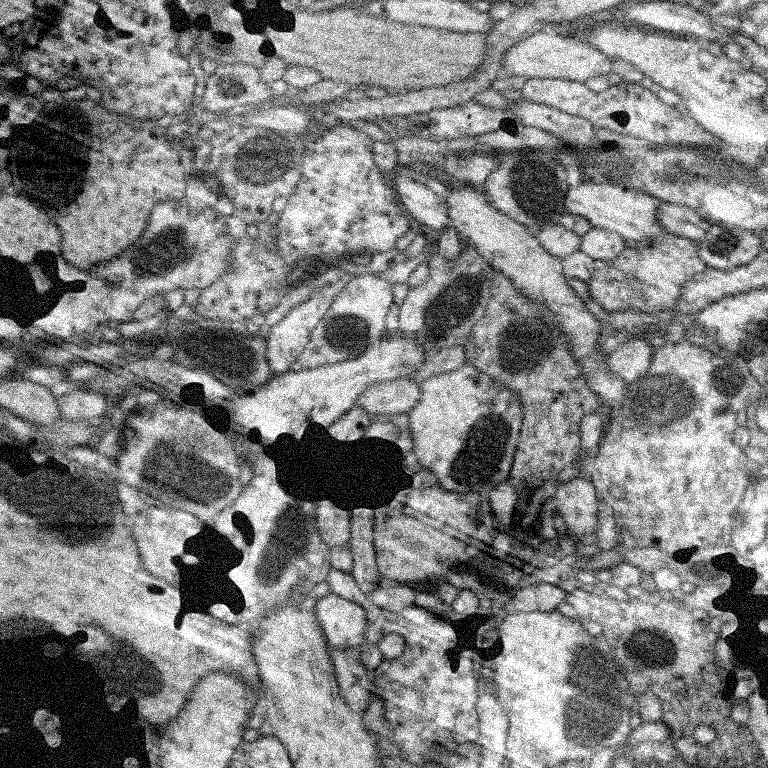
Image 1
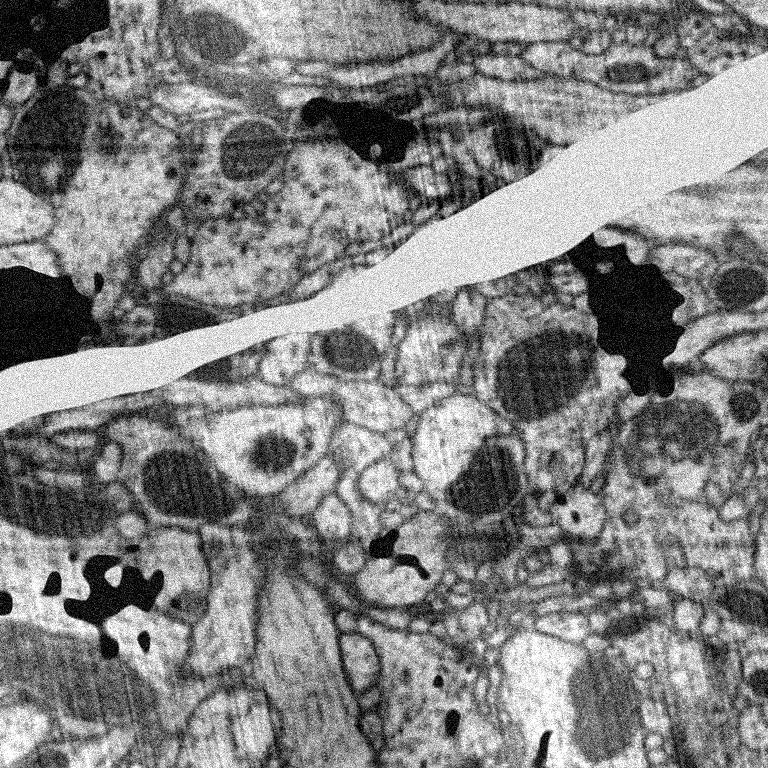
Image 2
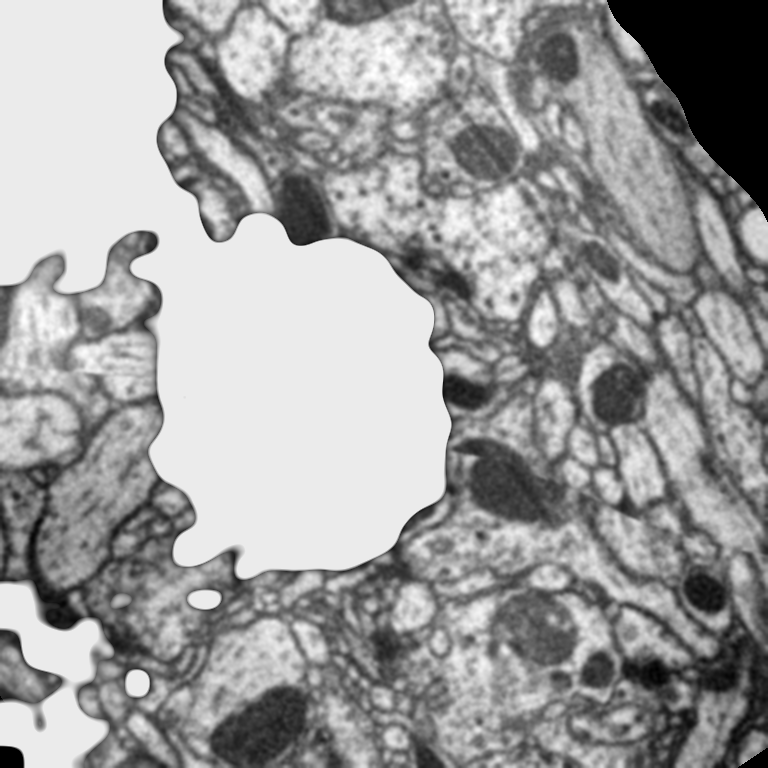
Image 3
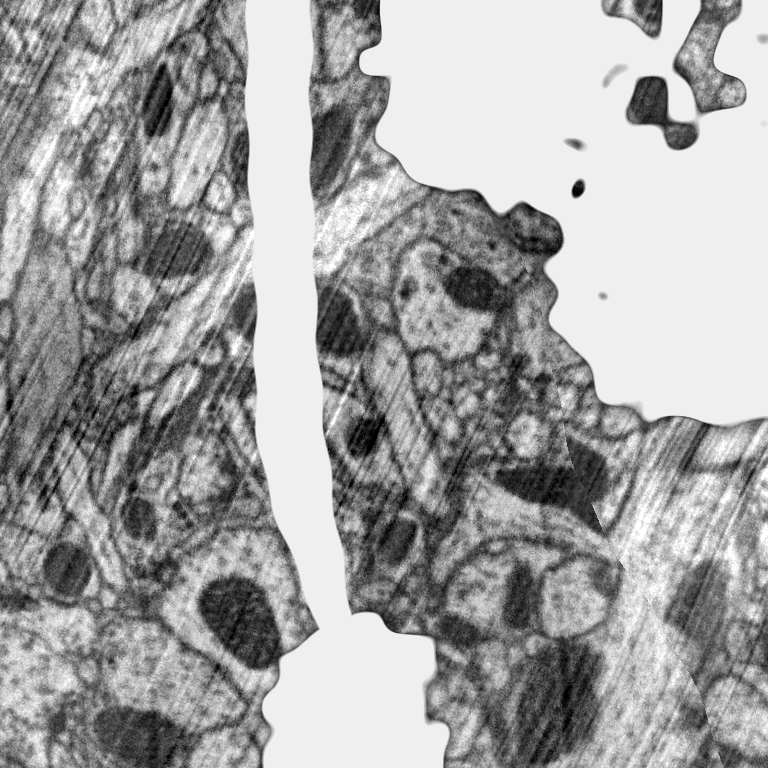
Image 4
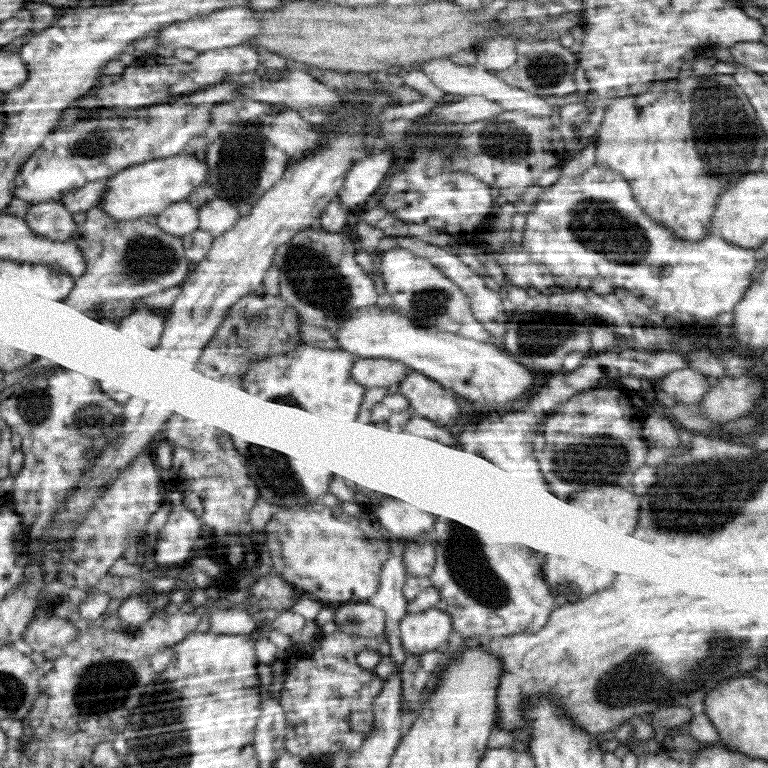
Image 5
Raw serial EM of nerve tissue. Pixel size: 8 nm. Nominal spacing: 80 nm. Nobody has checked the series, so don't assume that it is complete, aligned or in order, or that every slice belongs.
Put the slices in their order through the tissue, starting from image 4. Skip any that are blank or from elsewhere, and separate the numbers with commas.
4, 5, 1, 3, 2

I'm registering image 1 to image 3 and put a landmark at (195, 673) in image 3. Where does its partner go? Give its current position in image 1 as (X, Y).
(508, 712)

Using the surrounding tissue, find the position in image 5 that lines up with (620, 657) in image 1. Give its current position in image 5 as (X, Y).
(134, 689)

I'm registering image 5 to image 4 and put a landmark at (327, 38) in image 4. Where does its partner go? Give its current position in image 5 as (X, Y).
(33, 267)

